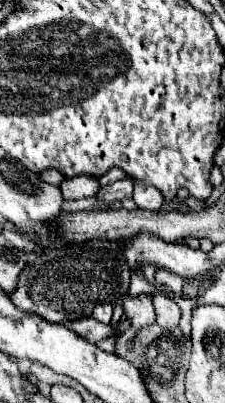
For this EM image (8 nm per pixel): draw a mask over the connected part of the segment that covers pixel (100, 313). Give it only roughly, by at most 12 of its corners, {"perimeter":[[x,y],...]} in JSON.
{"perimeter":[[99,305],[91,313],[101,323],[111,323],[113,307]]}

